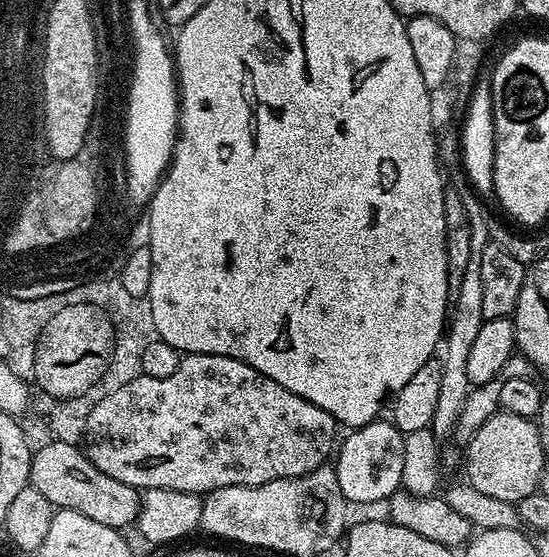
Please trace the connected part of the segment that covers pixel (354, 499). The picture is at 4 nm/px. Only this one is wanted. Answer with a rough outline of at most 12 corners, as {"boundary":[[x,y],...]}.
{"boundary":[[393,422],[353,428],[333,469],[350,505],[402,487],[404,436]]}

